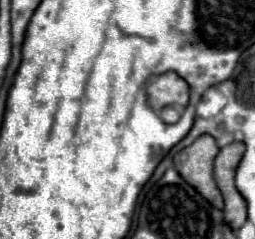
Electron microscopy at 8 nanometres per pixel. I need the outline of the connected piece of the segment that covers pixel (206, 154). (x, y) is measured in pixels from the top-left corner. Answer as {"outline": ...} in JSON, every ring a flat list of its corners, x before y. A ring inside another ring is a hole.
{"outline":[[204,134,174,158,174,166,182,174,182,178,190,182,190,186,194,186,212,206,218,206,222,210,224,208,222,194,212,174,212,162,216,154,218,154,216,140]]}

